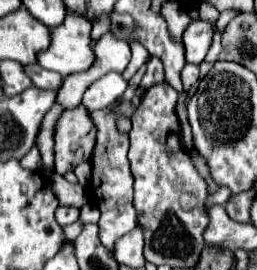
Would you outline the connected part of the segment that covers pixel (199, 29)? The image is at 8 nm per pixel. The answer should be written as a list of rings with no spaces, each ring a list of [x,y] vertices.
[[[205,20],[191,22],[183,34],[183,44],[185,44],[185,60],[189,64],[201,64],[207,56],[207,50],[211,46],[211,36],[213,36],[213,24]]]

